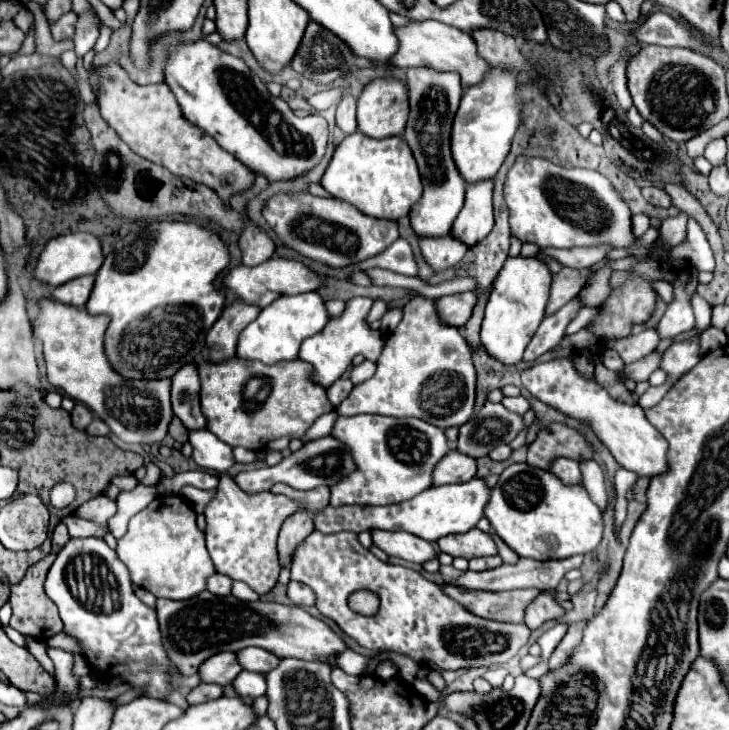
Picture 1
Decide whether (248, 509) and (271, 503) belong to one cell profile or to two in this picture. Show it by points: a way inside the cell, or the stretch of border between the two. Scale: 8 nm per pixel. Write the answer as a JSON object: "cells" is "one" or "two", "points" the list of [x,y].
{"cells":"one","points":[[260,510]]}

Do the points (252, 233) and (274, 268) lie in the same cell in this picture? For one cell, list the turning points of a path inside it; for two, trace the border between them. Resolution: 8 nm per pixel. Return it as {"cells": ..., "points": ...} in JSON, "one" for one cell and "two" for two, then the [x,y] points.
{"cells":"two","points":[[242,265],[256,267],[260,264],[263,264],[264,262],[267,262],[268,260],[270,260],[270,258],[273,258],[276,255]]}

